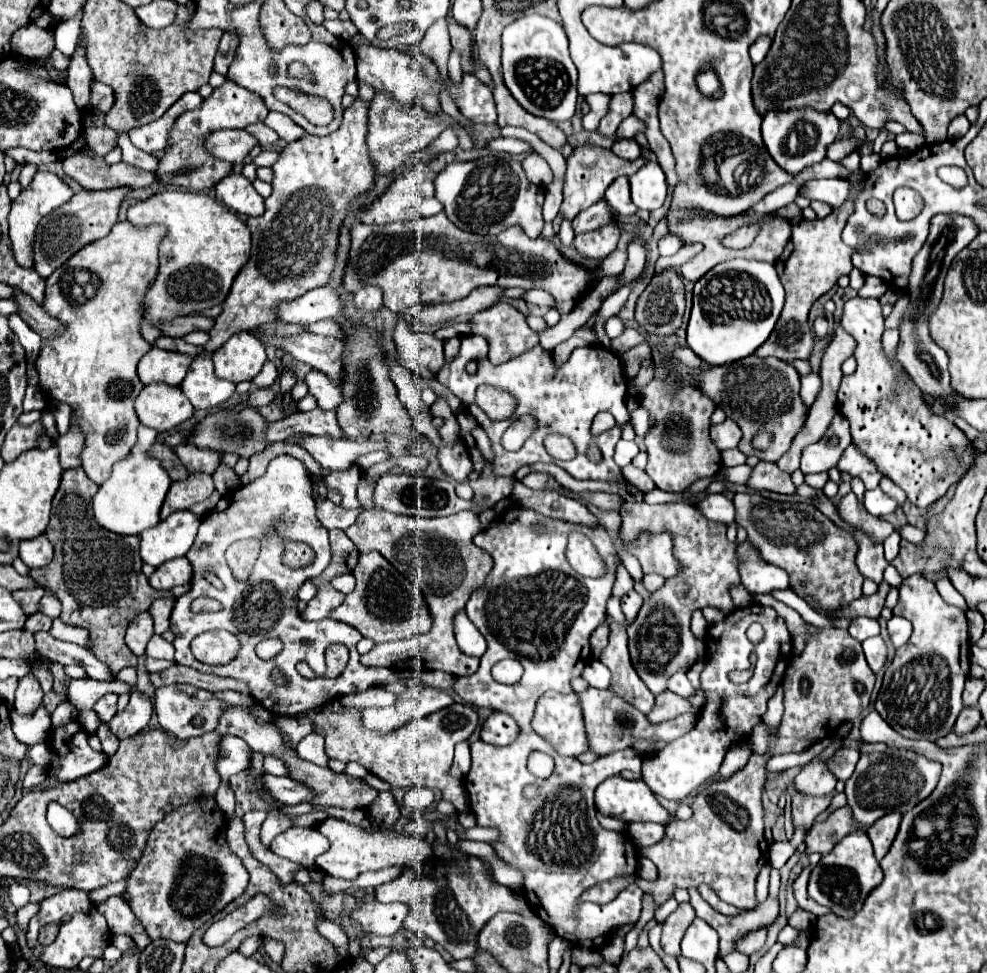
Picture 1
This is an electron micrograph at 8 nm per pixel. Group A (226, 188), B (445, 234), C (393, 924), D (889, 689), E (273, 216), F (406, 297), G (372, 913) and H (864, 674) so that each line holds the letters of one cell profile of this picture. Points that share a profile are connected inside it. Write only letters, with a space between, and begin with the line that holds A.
A
B F
C G
D
E
H

